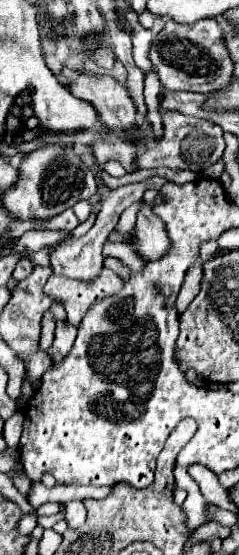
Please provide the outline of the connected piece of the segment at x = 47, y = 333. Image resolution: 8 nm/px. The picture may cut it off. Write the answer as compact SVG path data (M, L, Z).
M50 310L46 311L41 320L41 337L39 341L39 348L47 352L54 340L55 319Z

